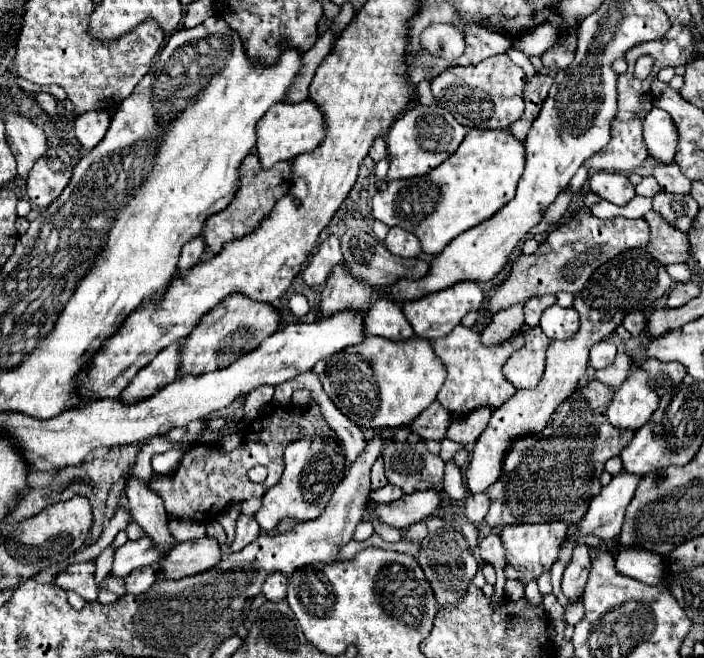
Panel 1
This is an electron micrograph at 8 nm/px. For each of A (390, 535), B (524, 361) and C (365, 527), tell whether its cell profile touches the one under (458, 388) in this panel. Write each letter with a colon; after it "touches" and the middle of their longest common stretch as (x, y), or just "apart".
A: apart
B: touches (507, 359)
C: apart

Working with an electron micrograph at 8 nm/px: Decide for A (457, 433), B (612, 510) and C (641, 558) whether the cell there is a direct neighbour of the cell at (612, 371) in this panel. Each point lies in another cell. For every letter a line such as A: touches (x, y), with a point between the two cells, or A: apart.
A: apart
B: apart
C: apart

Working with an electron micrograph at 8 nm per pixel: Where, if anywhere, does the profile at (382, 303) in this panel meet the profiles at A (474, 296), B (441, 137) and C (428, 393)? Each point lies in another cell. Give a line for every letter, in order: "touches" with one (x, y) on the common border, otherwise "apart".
A: touches (407, 320)
B: apart
C: touches (389, 339)

